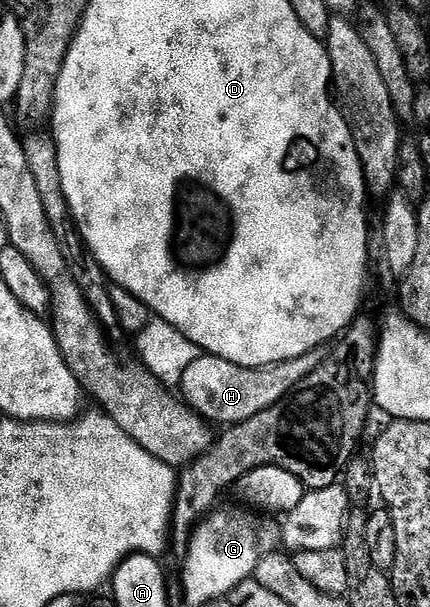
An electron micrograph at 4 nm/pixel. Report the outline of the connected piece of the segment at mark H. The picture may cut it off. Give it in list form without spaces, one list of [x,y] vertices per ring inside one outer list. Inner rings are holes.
[[[318,351],[307,352],[301,358],[271,364],[267,368],[246,368],[237,366],[225,358],[200,354],[184,372],[181,383],[186,403],[200,417],[216,420],[222,426],[244,424],[249,418],[269,410],[276,402],[284,399],[302,382],[310,372],[318,368],[321,356]]]

